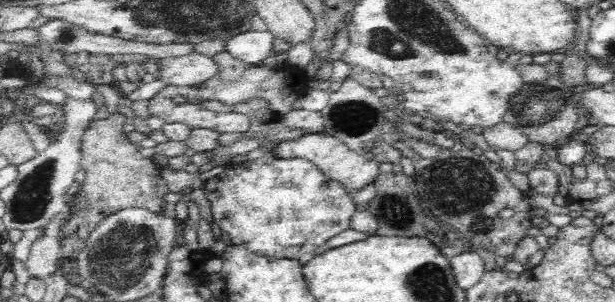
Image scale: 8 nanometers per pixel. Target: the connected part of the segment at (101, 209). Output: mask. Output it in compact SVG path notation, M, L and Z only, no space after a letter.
M123 113L109 114L107 118L93 120L85 129L81 139L81 155L80 167L86 173L85 179L82 181L80 188L69 199L70 209L67 221L62 225L60 233L60 257L59 260L64 278L69 285L77 284L82 279L78 273L76 265L76 257L78 253L85 247L88 235L98 226L98 223L108 215L113 215L116 211L123 208L138 207L145 210L163 214L167 201L165 195L169 193L168 185L161 180L160 169L157 169L151 163L151 156L142 149L137 149L136 144L127 141L126 132L123 125L129 119Z

